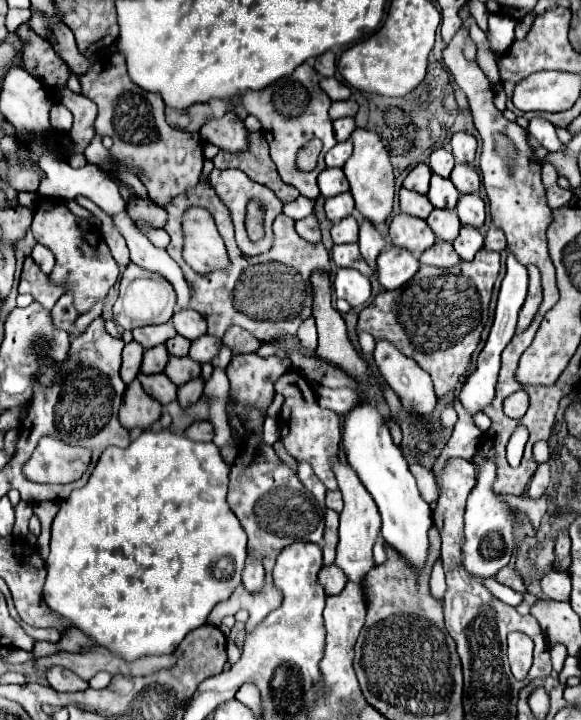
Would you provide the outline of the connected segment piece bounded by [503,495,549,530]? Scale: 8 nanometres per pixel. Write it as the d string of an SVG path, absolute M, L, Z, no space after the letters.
M503 495L503 497L505 497L505 501L507 501L513 509L523 509L523 511L529 515L529 519L531 519L535 530L539 530L541 519L543 519L543 515L547 513L547 507L549 507L547 497L541 497L541 499L537 499L537 501L523 499L523 497L513 497L513 495Z

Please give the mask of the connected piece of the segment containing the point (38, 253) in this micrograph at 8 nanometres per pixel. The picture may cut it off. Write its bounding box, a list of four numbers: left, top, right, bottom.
[31,243,55,273]

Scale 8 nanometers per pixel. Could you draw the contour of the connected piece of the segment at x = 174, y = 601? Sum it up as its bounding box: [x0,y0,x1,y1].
[43,429,247,661]

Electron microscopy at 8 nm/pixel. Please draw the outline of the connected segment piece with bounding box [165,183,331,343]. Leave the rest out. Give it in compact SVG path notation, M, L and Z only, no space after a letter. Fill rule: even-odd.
M199 183L191 195L187 197L177 197L171 201L171 205L165 207L169 213L167 221L167 231L171 237L171 243L167 247L167 253L177 261L177 265L183 269L185 281L191 287L191 303L189 307L199 311L207 323L209 323L209 333L223 337L223 333L229 329L229 325L239 325L247 329L255 339L261 343L271 343L277 339L285 337L295 337L297 329L301 323L311 317L311 307L313 307L313 287L311 287L311 275L315 271L331 273L331 261L329 253L323 247L323 243L309 243L301 239L295 229L293 229L293 219L287 215L279 215L273 223L273 233L275 241L269 253L257 255L257 257L245 257L241 255L239 247L235 245L233 237L233 221L229 209L223 205L223 201L217 197L213 187L207 187ZM193 205L207 209L219 233L223 235L225 247L229 251L229 267L223 271L213 271L207 275L195 273L189 263L183 259L183 231L181 231L181 221L187 209Z

